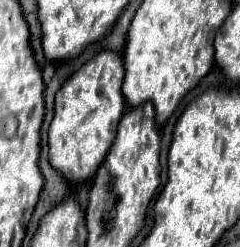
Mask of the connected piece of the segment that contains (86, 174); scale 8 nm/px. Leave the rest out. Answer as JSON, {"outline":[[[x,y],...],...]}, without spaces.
{"outline":[[[102,50],[90,58],[78,72],[74,72],[56,92],[56,110],[48,132],[50,162],[72,184],[92,178],[96,166],[108,154],[108,146],[116,134],[120,114],[126,102],[122,94],[124,60],[114,50]]]}

